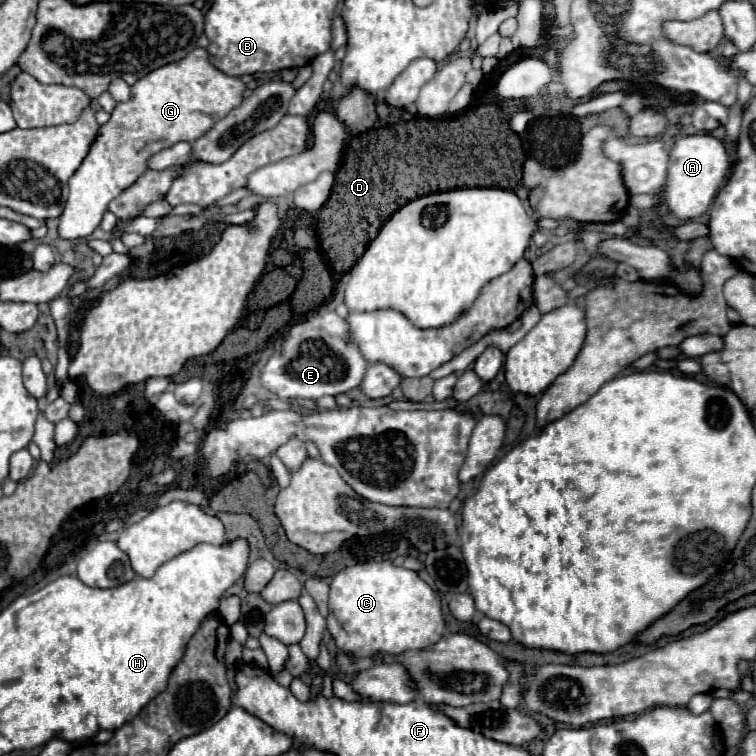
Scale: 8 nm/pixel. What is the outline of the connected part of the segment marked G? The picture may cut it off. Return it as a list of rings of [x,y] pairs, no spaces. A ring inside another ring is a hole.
[[[196,47],[192,53],[188,53],[182,61],[174,61],[170,65],[164,65],[142,79],[138,79],[132,85],[132,97],[126,103],[118,103],[112,111],[112,117],[108,123],[104,123],[98,129],[98,137],[94,139],[94,145],[90,147],[90,153],[86,155],[86,161],[76,169],[76,173],[70,177],[68,187],[70,195],[64,207],[64,215],[60,215],[58,233],[64,239],[80,239],[88,237],[102,221],[102,215],[106,213],[108,203],[118,197],[124,189],[134,185],[134,181],[148,171],[148,159],[154,153],[160,153],[164,147],[170,147],[178,141],[194,141],[202,137],[218,119],[226,117],[234,107],[238,107],[244,99],[246,85],[238,77],[230,77],[216,69],[210,59],[208,51],[202,47]]]

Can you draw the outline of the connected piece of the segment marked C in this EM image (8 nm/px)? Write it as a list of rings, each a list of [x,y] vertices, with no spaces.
[[[366,561],[342,569],[330,583],[330,615],[326,623],[338,649],[354,657],[426,649],[444,635],[440,599],[432,587],[414,571],[396,567],[390,561]]]

